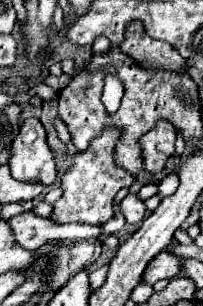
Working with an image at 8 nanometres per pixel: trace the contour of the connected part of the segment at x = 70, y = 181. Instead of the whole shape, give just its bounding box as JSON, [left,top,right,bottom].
[52,129,134,225]

